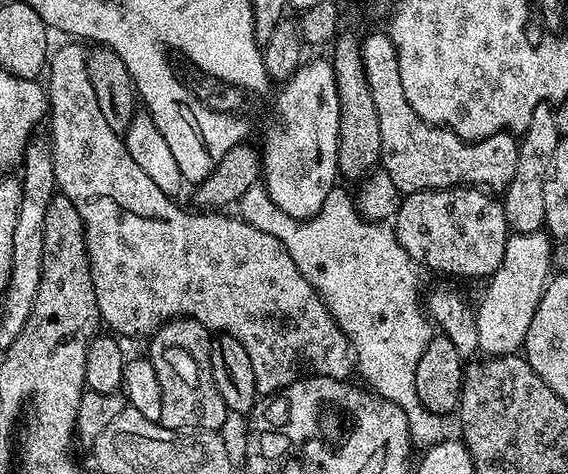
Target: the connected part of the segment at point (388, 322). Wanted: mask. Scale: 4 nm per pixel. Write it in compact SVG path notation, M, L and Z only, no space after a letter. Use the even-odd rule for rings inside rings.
M261 184L248 187L248 191L244 191L244 195L236 202L236 213L252 227L284 243L300 275L304 275L304 279L312 283L312 287L350 340L357 372L362 372L361 380L378 396L396 403L396 407L404 411L408 419L411 442L415 446L422 445L421 447L442 442L447 436L446 425L442 422L445 420L439 414L425 409L420 403L420 395L416 395L416 363L420 363L420 355L424 355L424 347L428 347L432 336L432 322L424 312L420 297L418 301L420 267L411 259L408 251L400 247L393 228L381 221L371 221L363 217L356 208L355 198L351 194L349 197L341 187L331 189L324 199L324 207L320 207L317 215L308 217L305 221L297 221L295 217L289 217L287 213L280 211L280 207L276 207L276 203Z

